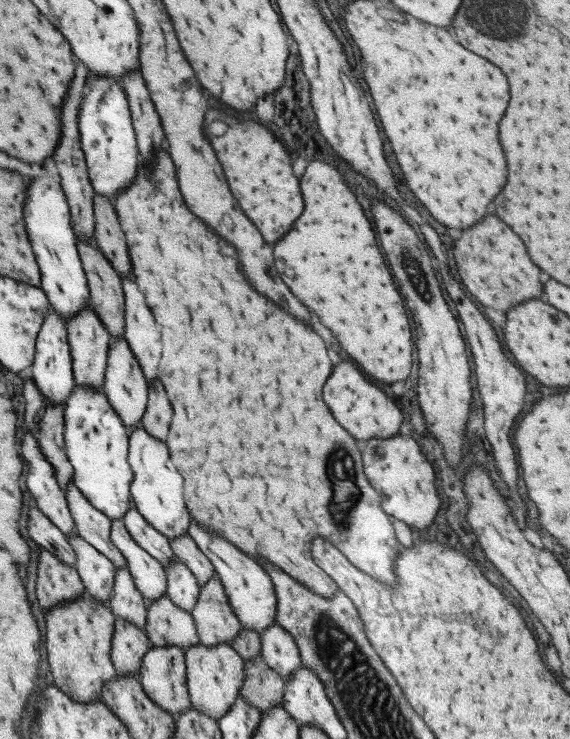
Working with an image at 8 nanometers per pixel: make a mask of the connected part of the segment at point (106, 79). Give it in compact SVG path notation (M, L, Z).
M92 74L94 81L82 104L80 116L80 144L90 184L95 194L107 196L114 201L117 194L133 183L139 169L137 138L129 111L129 102L120 80L103 74Z

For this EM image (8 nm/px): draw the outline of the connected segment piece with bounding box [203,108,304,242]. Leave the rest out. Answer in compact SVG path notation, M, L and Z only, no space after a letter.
M209 108L204 116L204 128L212 126L214 122L226 122L226 132L222 136L205 134L209 143L215 150L218 160L222 162L228 186L232 194L236 196L240 208L244 214L254 222L254 226L260 230L266 242L280 240L292 224L298 220L298 216L304 210L300 182L292 172L292 160L284 146L270 134L268 128L250 122L250 120L238 120L216 109Z

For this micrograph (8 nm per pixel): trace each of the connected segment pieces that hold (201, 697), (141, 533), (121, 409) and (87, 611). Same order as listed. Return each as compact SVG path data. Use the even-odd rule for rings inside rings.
M202 643L188 646L185 650L187 666L187 689L191 706L202 710L214 720L221 720L237 701L241 686L245 679L244 659L234 650L231 644L204 646Z
M132 500L131 507L123 517L123 521L134 542L160 562L163 567L169 566L171 560L178 559L170 546L169 538L160 534L144 520Z
M116 339L110 344L108 351L108 363L105 372L105 381L103 382L103 391L108 397L108 403L116 411L120 420L130 431L140 425L141 418L145 413L148 399L148 386L146 386L146 377L142 372L140 363L128 347L128 340Z
M87 594L70 602L62 602L62 605L54 605L44 610L44 614L46 652L53 683L76 702L97 700L105 682L117 676L111 661L111 640L116 617L108 605Z

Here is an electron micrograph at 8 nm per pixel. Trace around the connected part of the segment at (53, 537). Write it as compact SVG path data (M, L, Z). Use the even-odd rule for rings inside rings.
M37 506L30 507L28 534L41 548L57 556L58 560L75 567L76 553L67 541L67 536Z

